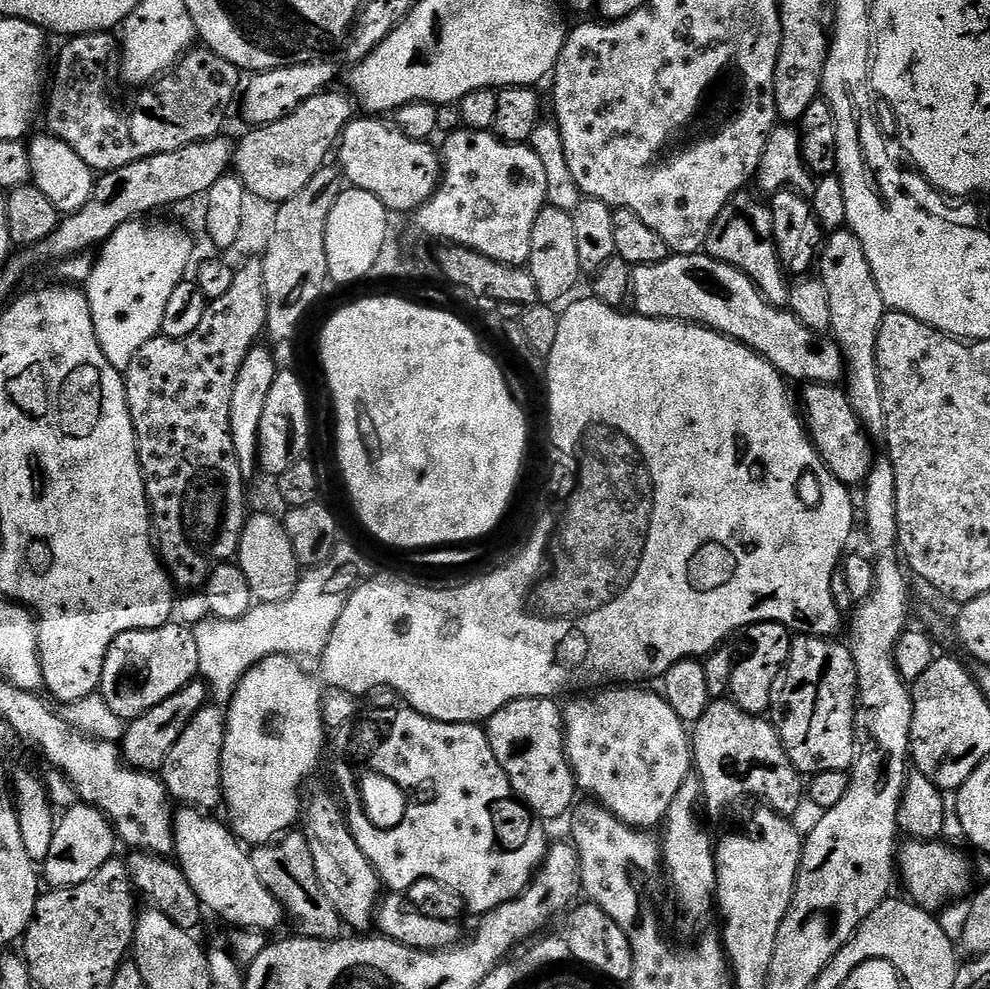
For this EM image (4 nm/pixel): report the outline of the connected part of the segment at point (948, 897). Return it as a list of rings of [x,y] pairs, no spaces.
[[[905,839],[898,848],[898,880],[908,891],[907,899],[930,913],[935,913],[949,902],[963,901],[973,891],[971,862],[956,846],[940,840]]]

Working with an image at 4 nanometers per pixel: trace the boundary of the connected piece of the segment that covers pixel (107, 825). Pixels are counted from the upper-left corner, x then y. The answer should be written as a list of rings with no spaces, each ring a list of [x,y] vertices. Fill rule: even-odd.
[[[76,802],[76,805],[56,820],[54,838],[50,842],[50,852],[42,862],[42,880],[49,889],[69,888],[86,882],[94,870],[98,870],[108,860],[113,859],[112,852],[118,848],[116,834],[111,823],[97,808],[89,804]]]

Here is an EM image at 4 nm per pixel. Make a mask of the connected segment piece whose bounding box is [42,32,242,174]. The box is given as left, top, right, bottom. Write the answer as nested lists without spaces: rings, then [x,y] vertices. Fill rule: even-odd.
[[[91,32],[69,36],[61,44],[64,45],[56,56],[56,69],[50,72],[42,120],[44,116],[48,127],[45,129],[66,142],[96,174],[113,172],[147,156],[217,139],[223,133],[220,131],[224,128],[228,107],[231,104],[233,107],[242,84],[241,69],[208,48],[196,46],[185,52],[167,74],[141,87],[123,112],[112,105],[112,96],[108,93],[108,63],[117,59],[117,37],[112,32]]]

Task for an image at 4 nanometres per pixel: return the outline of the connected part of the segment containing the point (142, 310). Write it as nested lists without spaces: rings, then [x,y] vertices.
[[[133,222],[124,224],[114,234],[105,240],[95,257],[92,273],[86,285],[89,312],[92,315],[94,334],[102,354],[120,373],[126,371],[134,354],[146,346],[155,336],[160,335],[162,313],[166,310],[166,301],[174,286],[185,279],[184,272],[193,263],[192,240],[180,228],[172,224],[144,224],[148,222]]]

